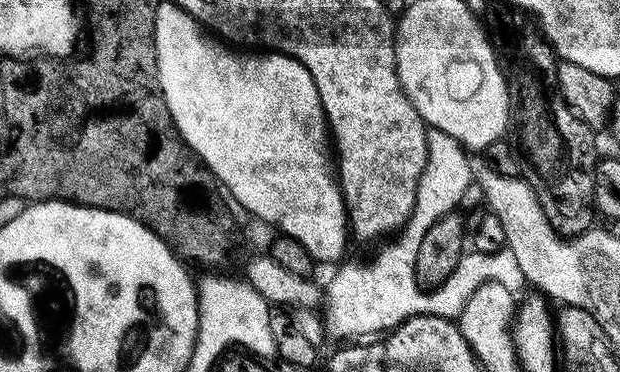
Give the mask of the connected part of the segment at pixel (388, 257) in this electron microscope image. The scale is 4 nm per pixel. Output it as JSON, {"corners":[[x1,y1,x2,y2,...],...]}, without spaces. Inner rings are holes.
{"corners":[[436,130,429,132,427,166,423,166,423,174,419,178,415,206,409,221,396,233,395,239,389,242,394,244,387,245,370,264,342,263,333,281,324,285,323,304,329,307,327,332,330,337,373,338,388,333,412,316,458,319,471,295,487,281,499,282,514,294,520,293,523,286,526,287,523,270,507,246,495,252,469,250,462,253,452,274,437,287,426,290,417,279,417,255,423,243,423,234,427,234,427,230,431,230,431,226,439,222,443,214,458,207,468,184,474,181,473,165,470,157,465,156,468,156,466,149,462,148,458,140,451,138,451,134]]}

